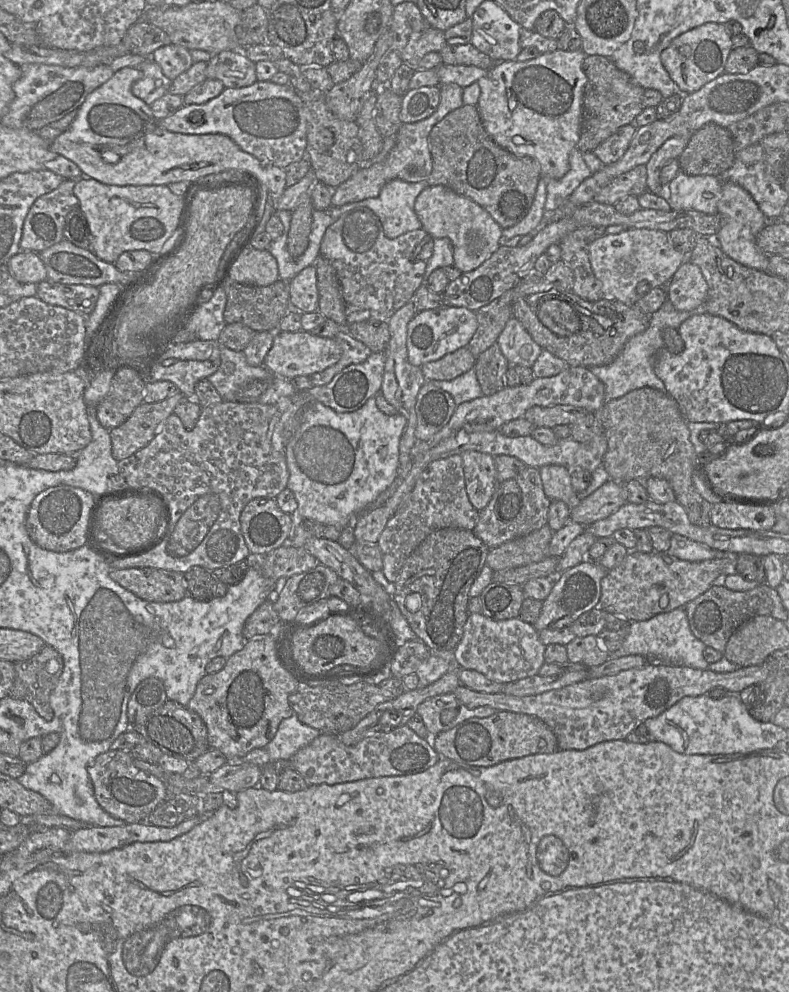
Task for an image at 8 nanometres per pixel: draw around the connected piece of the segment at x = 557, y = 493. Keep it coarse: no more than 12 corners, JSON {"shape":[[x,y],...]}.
{"shape":[[539,468],[545,494],[572,506],[578,500],[568,469]]}

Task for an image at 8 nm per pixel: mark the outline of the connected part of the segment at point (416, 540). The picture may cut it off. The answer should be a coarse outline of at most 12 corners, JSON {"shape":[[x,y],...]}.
{"shape":[[461,455],[420,474],[376,543],[396,583],[443,528],[472,531]]}

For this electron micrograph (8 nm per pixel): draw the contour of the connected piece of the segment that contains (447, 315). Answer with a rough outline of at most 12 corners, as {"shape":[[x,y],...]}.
{"shape":[[442,306],[417,312],[407,330],[417,367],[466,347],[476,313]]}

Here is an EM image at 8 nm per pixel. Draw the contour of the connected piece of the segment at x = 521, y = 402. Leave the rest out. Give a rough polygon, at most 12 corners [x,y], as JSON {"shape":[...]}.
{"shape":[[586,367],[458,405],[424,452],[464,429],[499,430],[533,406],[597,413],[605,385]]}

